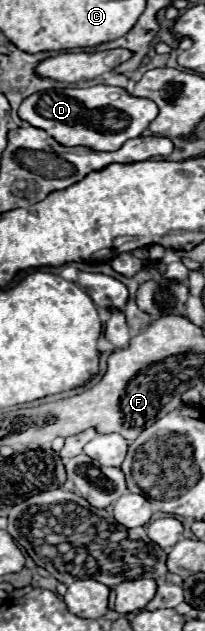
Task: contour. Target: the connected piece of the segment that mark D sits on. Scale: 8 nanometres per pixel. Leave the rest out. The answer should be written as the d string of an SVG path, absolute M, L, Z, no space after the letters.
M96 85L96 87L66 87L48 89L26 97L18 115L32 127L48 131L60 145L84 145L94 151L118 151L128 139L140 137L142 131L156 119L158 107L150 99L134 97L122 87Z

